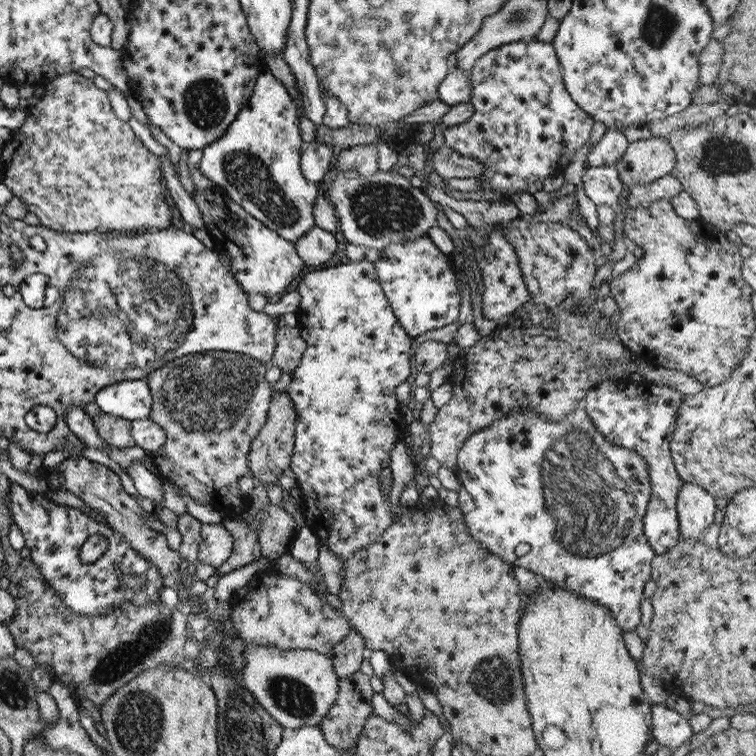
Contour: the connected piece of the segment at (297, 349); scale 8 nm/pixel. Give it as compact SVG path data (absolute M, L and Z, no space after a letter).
M283 325L275 331L274 342L274 352L269 365L277 366L283 374L291 373L305 351L305 341L301 338L297 327L289 328Z

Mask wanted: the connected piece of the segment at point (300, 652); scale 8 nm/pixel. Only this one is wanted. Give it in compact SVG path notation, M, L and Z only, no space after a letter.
M245 642L244 660L238 674L239 685L249 691L261 708L284 728L317 725L335 701L339 679L328 654L305 649L256 647Z

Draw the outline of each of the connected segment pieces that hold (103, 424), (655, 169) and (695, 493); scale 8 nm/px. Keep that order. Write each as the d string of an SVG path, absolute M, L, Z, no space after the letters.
M100 413L92 418L93 426L105 445L117 448L133 448L135 441L130 435L130 421Z
M650 137L629 143L614 166L619 180L630 188L669 175L677 164L679 161L674 156L668 139Z
M684 482L676 498L676 513L680 538L702 540L715 514L714 498L700 486Z

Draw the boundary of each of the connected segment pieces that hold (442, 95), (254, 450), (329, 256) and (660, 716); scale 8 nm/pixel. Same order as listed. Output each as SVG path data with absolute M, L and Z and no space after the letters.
M450 68L437 88L437 99L451 107L452 105L470 102L471 79L469 72Z
M284 391L272 394L269 404L265 424L250 442L246 456L248 470L264 487L278 484L281 471L290 466L290 454L294 445L294 424L297 416L292 400Z
M315 226L294 242L297 256L310 268L321 268L337 261L336 248L333 234Z
M664 704L650 706L650 729L659 746L677 748L694 733L688 720Z

